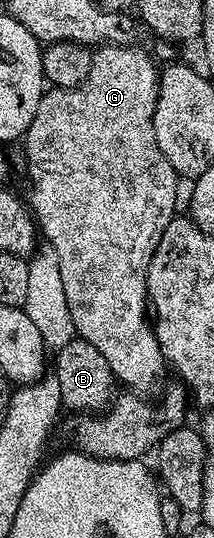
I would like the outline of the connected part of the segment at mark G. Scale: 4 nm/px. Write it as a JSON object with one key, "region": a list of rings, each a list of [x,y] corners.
{"region":[[[106,44],[98,47],[93,52],[93,61],[91,68],[87,70],[85,81],[74,88],[55,88],[50,87],[45,95],[41,97],[39,102],[39,110],[35,110],[35,118],[31,122],[31,126],[26,130],[23,137],[23,145],[25,144],[25,160],[29,163],[29,180],[33,183],[33,204],[31,200],[31,211],[35,217],[35,223],[39,229],[40,235],[49,239],[48,247],[57,255],[59,262],[59,278],[63,278],[63,294],[67,294],[67,310],[71,310],[71,322],[73,323],[73,331],[80,339],[91,342],[91,346],[95,346],[95,350],[99,350],[99,354],[103,354],[103,358],[107,358],[107,366],[111,366],[114,377],[118,381],[121,380],[126,384],[126,389],[132,390],[137,394],[149,394],[149,391],[156,386],[161,380],[161,371],[166,371],[167,365],[165,355],[161,353],[161,347],[157,341],[157,336],[153,333],[150,317],[147,315],[147,301],[149,299],[149,291],[147,290],[147,274],[151,266],[151,258],[155,254],[155,250],[159,246],[159,238],[163,238],[163,230],[167,230],[167,226],[172,222],[177,212],[175,202],[175,190],[178,182],[177,171],[171,166],[171,162],[167,162],[167,158],[163,158],[163,150],[159,150],[159,142],[155,142],[155,126],[153,125],[153,114],[155,112],[155,102],[157,101],[157,81],[159,79],[158,65],[153,65],[153,60],[141,48],[133,48],[129,44]]]}

